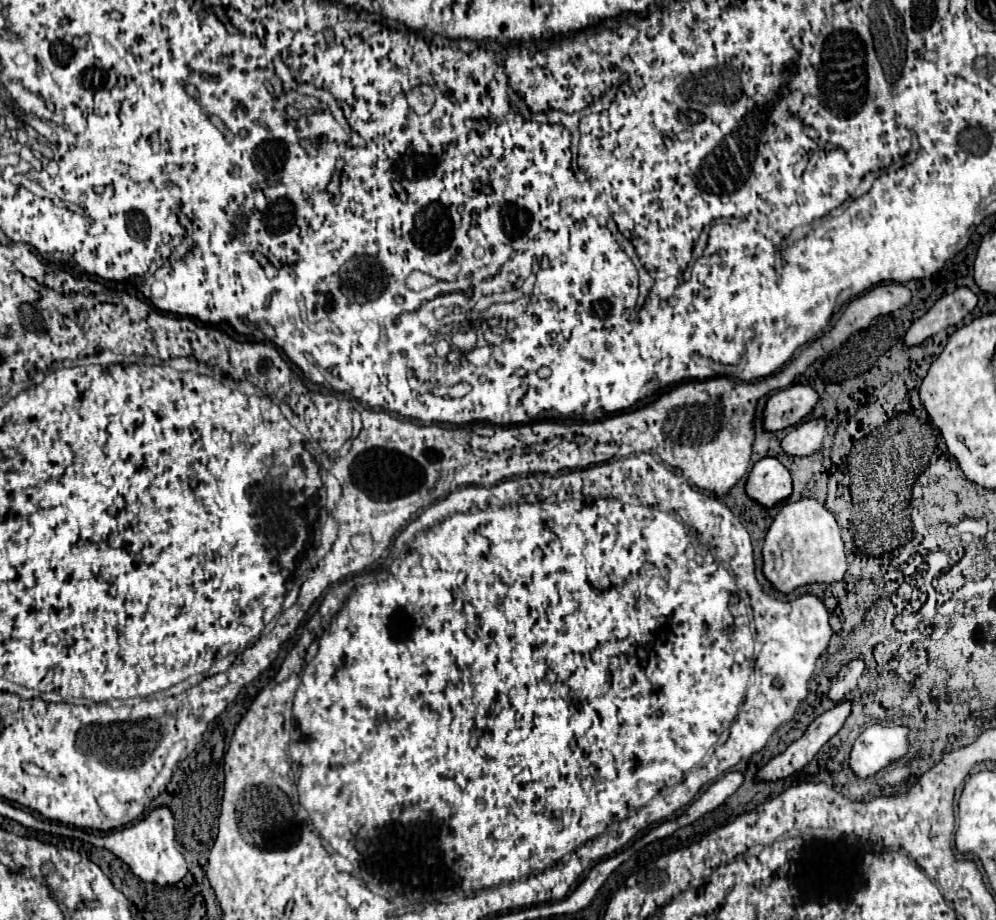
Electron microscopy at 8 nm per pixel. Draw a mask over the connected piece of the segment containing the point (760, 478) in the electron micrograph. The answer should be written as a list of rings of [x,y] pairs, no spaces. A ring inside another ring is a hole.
[[[777,458],[759,460],[749,472],[747,494],[765,508],[787,500],[791,494],[789,470]]]

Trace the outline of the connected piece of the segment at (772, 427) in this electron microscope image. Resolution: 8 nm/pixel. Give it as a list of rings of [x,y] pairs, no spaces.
[[[793,384],[785,390],[775,392],[763,410],[763,430],[777,432],[795,426],[807,414],[813,412],[819,396],[811,386]]]

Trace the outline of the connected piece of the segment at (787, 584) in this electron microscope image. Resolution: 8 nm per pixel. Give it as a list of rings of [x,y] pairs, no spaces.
[[[801,498],[799,502],[791,502],[781,508],[765,536],[761,554],[763,576],[771,582],[773,590],[783,594],[791,594],[793,590],[815,582],[839,582],[847,572],[839,526],[833,514],[813,498]]]

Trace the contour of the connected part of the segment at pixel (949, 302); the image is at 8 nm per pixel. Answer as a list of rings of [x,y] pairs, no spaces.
[[[959,288],[953,294],[947,294],[939,298],[931,310],[927,310],[917,322],[911,324],[907,330],[903,344],[905,346],[917,346],[923,340],[931,338],[939,330],[945,330],[947,326],[955,326],[977,306],[977,294],[969,288]]]

